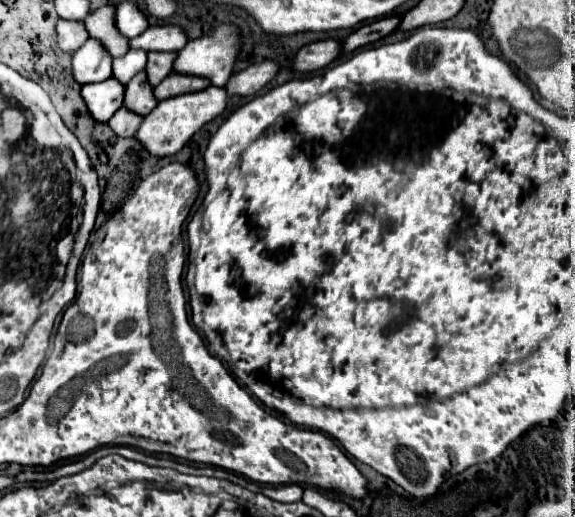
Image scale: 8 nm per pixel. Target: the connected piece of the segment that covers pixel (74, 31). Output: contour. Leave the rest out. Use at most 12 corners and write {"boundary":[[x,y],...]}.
{"boundary":[[59,19],[57,39],[73,53],[89,39],[83,21]]}

